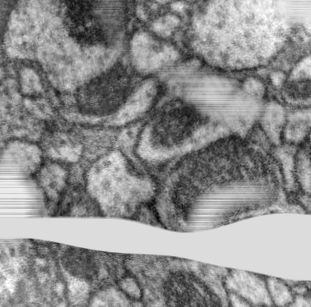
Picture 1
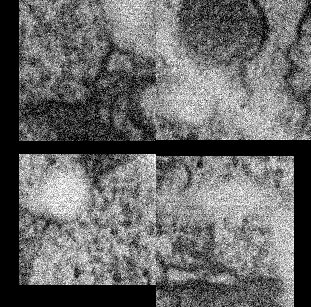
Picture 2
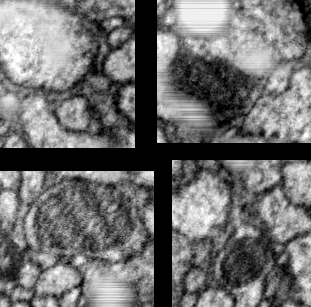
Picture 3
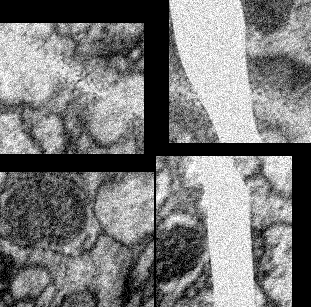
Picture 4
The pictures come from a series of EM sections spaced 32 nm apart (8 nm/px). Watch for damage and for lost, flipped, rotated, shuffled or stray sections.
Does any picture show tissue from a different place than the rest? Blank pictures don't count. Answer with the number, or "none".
2

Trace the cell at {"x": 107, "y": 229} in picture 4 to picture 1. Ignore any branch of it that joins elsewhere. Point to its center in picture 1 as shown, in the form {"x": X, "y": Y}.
{"x": 118, "y": 186}

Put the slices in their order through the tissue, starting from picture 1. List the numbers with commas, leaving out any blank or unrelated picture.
1, 3, 4

